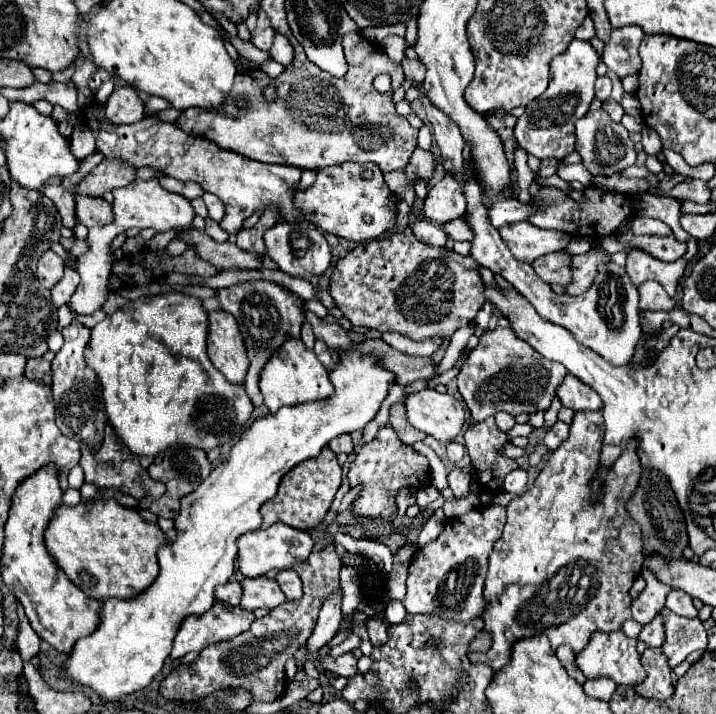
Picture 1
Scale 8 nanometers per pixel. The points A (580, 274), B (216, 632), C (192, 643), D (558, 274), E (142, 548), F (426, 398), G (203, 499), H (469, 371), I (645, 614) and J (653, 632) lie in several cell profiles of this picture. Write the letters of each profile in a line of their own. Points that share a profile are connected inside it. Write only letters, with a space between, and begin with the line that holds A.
A
B C
D
E
F
G
H
I
J

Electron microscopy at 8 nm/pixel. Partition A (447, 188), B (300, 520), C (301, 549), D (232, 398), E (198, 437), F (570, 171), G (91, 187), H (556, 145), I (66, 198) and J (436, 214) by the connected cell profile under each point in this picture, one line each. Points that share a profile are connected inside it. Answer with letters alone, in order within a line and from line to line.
A J
B
C
D E
F
G
H
I

